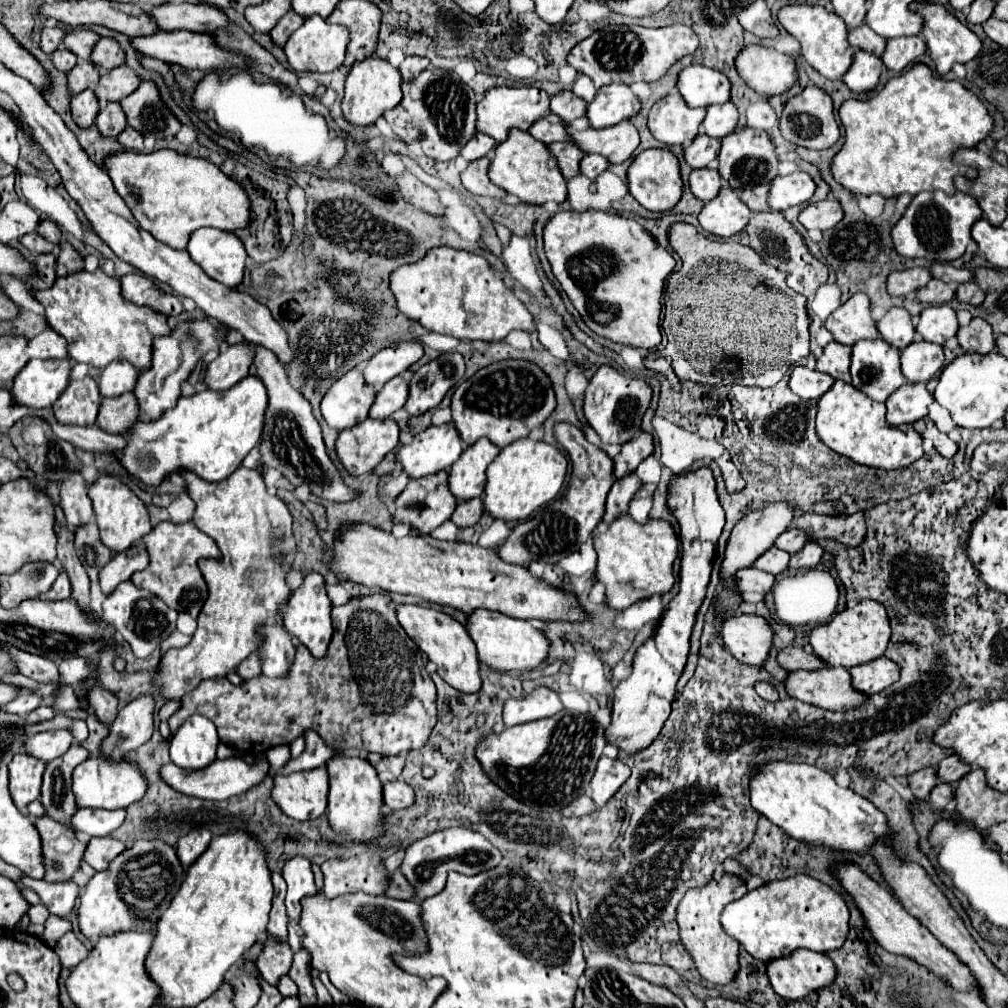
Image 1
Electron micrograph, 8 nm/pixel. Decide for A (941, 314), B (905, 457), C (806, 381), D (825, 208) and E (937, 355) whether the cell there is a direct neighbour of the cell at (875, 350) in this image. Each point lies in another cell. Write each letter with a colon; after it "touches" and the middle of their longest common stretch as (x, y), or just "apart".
A: apart
B: touches (866, 394)
C: apart
D: apart
E: touches (901, 368)

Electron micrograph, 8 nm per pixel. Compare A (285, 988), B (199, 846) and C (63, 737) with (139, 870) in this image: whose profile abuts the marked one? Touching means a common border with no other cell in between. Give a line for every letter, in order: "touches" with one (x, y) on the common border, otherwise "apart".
A: apart
B: touches (178, 859)
C: apart

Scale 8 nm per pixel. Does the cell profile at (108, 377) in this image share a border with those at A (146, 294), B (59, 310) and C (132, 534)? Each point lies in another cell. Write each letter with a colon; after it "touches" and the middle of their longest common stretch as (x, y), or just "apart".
A: apart
B: touches (126, 360)
C: apart

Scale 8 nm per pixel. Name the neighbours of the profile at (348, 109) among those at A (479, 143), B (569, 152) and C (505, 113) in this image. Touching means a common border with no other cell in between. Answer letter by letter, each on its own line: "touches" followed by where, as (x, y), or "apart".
A: apart
B: apart
C: apart

